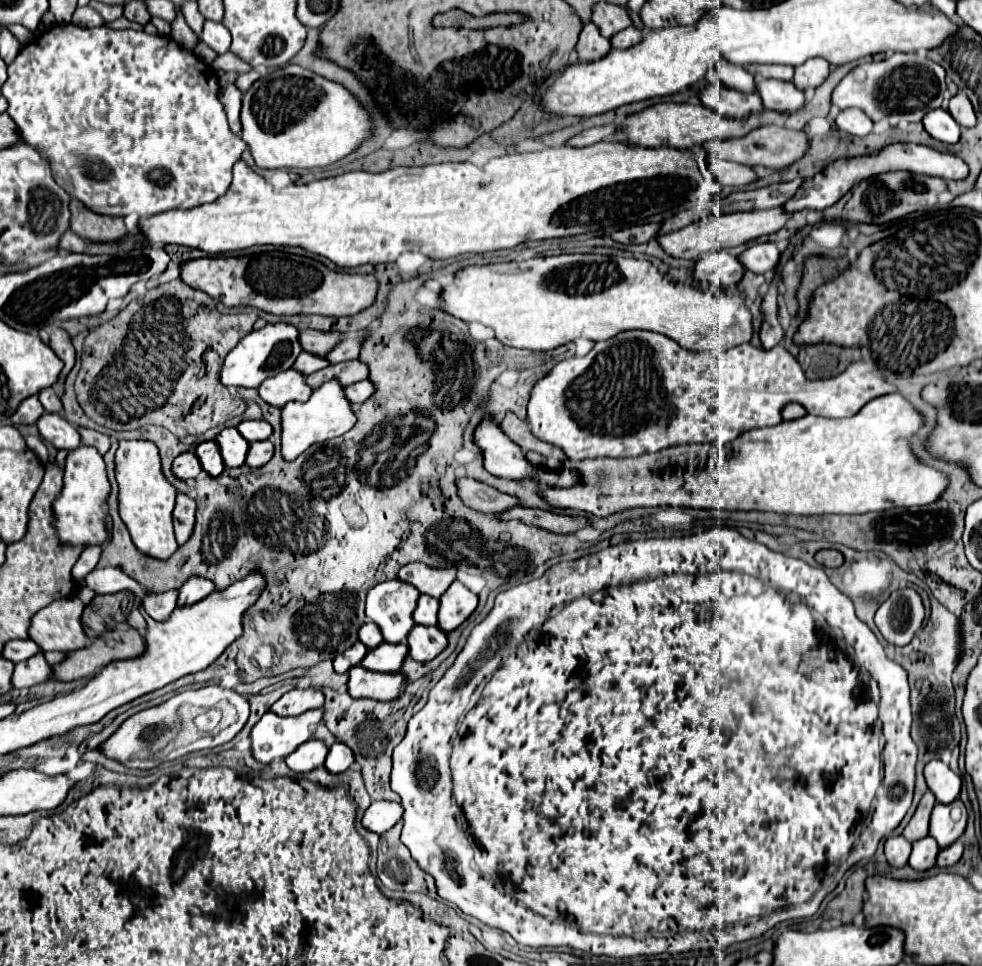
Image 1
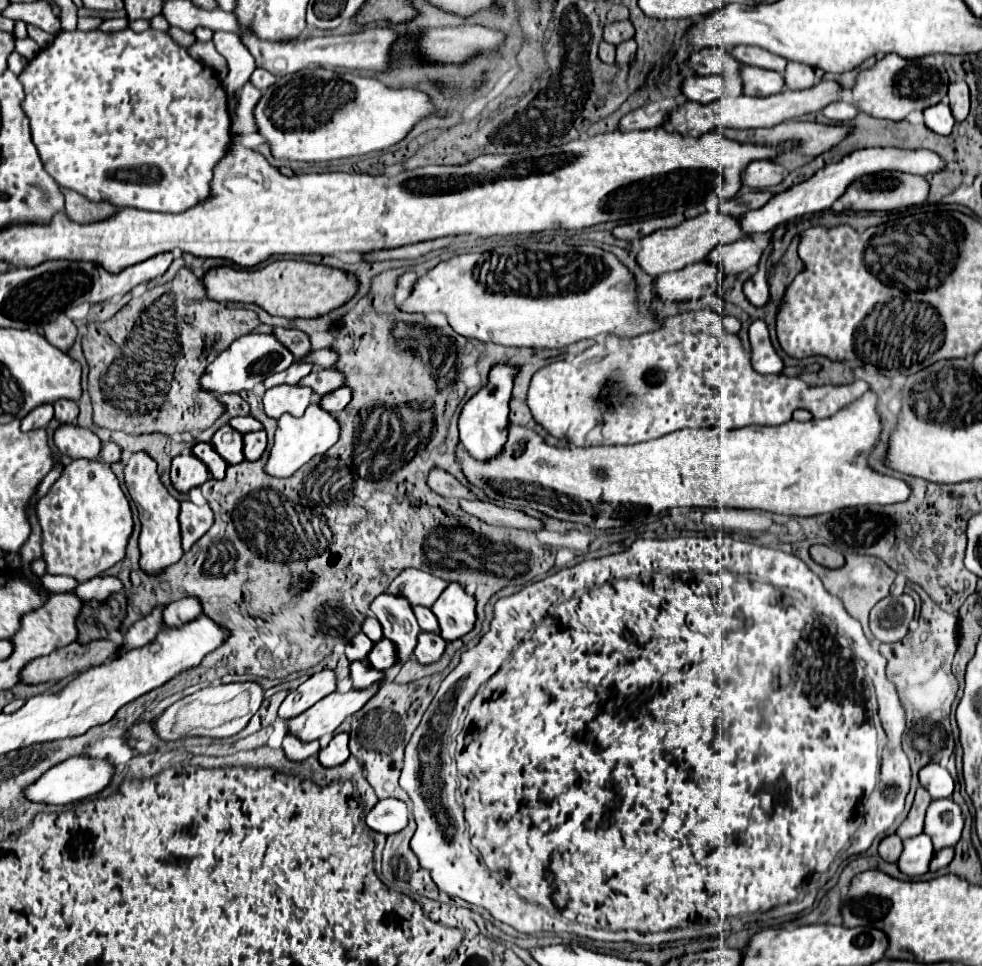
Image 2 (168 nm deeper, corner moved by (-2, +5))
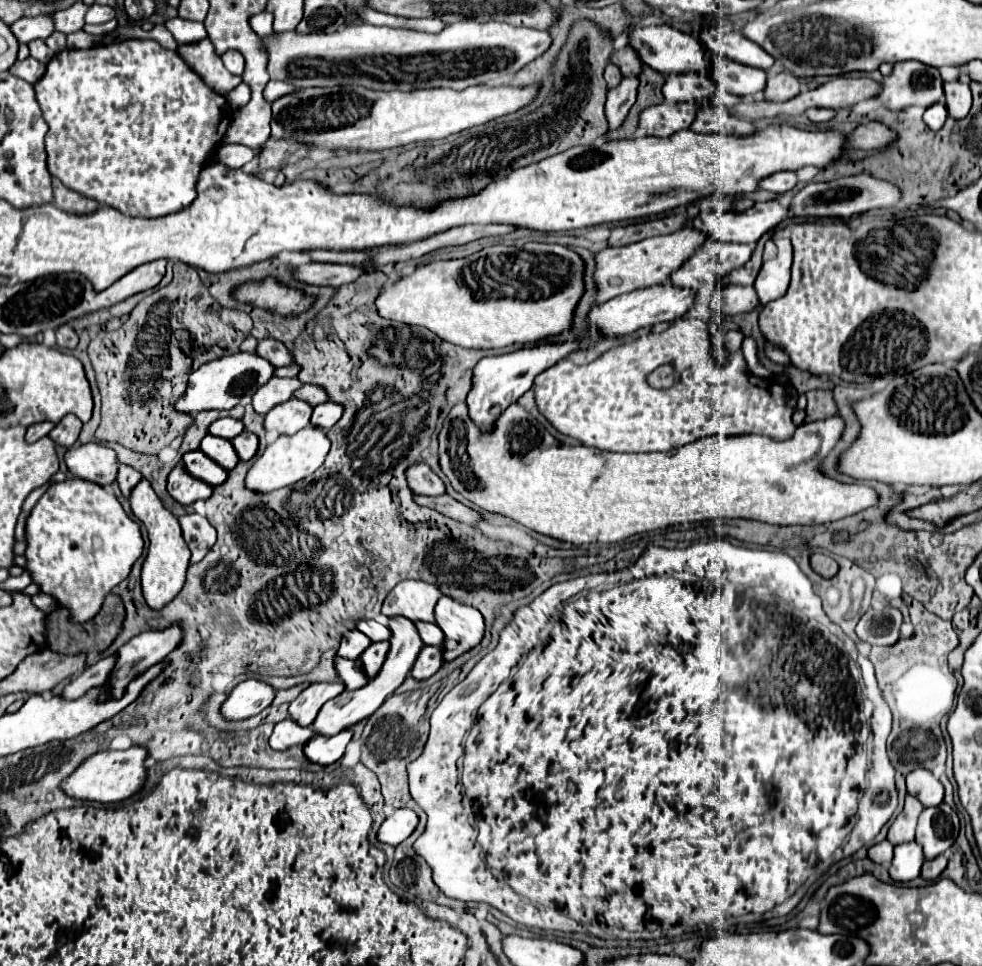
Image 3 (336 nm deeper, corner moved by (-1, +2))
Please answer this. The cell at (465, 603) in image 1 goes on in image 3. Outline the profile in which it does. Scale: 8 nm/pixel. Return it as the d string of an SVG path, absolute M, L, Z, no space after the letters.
M443 595L435 607L435 619L445 633L443 661L447 663L467 653L483 639L485 623L483 615L475 607L461 605L457 601L451 601L451 597Z

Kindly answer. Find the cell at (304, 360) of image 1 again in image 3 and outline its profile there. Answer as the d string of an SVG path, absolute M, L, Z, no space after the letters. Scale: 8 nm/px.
M271 377L265 385L261 385L255 395L253 395L253 409L259 415L269 413L273 407L289 401L293 397L293 391L297 391L303 383L299 379L281 379L281 377Z

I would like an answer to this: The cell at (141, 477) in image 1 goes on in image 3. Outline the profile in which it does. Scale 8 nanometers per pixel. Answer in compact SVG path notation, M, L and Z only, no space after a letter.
M143 479L139 487L135 487L135 491L131 493L131 509L133 509L133 515L145 525L147 537L149 537L149 553L141 571L143 597L151 609L159 611L167 603L171 603L183 589L191 553L185 539L181 537L181 527L179 527L177 517L163 507L161 499L155 495L147 479Z

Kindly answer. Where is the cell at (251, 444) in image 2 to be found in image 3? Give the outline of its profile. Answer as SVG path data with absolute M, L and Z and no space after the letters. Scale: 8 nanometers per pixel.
M243 431L243 435L237 435L237 437L231 439L231 445L235 447L235 451L237 451L241 461L249 461L255 455L255 451L257 451L259 441L257 441L257 437L253 433Z

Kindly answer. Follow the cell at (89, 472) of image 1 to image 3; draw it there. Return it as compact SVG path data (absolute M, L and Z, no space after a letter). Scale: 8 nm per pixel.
M77 477L65 479L61 483L53 483L45 495L33 507L27 525L25 525L27 549L25 549L25 569L31 575L31 581L39 585L41 593L51 595L63 609L69 611L73 623L87 623L93 619L107 593L117 587L123 579L129 577L133 563L143 553L143 539L137 521L133 521L117 501L117 497L97 483L87 483Z

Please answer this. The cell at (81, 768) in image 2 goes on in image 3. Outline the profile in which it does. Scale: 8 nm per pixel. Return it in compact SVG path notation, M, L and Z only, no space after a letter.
M133 745L127 751L99 751L85 759L77 767L77 771L63 781L63 791L67 791L75 799L83 801L99 801L99 803L115 803L133 797L139 793L147 781L147 767L145 759L149 757L145 747Z

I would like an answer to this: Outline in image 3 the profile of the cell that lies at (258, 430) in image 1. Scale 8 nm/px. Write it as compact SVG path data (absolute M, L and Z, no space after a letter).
M225 417L225 419L217 419L209 425L209 435L215 435L215 437L223 437L223 439L233 439L237 437L239 433L243 433L243 423L239 419L231 419L231 417Z

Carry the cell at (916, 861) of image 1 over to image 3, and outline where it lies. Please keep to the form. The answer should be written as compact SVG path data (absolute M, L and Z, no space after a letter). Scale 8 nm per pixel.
M915 841L905 843L905 845L897 845L891 867L889 867L889 875L893 881L917 879L921 873L923 861L925 861L923 851Z

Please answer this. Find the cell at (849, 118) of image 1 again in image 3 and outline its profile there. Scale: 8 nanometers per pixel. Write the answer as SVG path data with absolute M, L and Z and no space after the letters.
M811 107L805 111L805 115L815 121L815 123L821 123L821 121L829 121L831 117L835 117L835 111L833 109L823 109L823 107Z

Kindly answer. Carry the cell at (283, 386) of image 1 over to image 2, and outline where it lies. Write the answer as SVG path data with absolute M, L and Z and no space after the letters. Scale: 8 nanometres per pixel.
M280 384L268 388L262 402L270 418L280 418L280 414L284 412L292 416L302 416L306 406L312 402L312 388L304 388L300 384Z

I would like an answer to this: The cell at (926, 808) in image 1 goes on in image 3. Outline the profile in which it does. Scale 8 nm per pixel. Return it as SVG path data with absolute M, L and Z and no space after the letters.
M907 795L905 797L905 807L903 811L897 815L897 819L893 821L893 825L889 827L887 833L887 841L893 845L901 845L901 843L909 843L915 839L915 825L917 825L917 817L923 811L923 805Z

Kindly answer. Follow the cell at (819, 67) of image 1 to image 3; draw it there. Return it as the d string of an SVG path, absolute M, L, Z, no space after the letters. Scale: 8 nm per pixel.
M779 73L767 77L767 85L763 89L765 101L789 101L799 93L799 81L791 73Z

